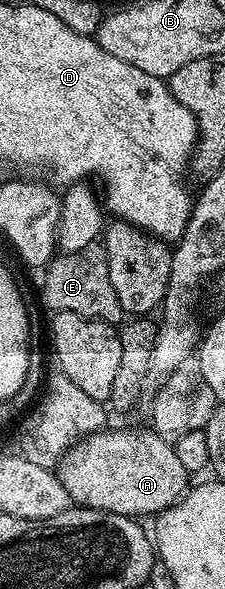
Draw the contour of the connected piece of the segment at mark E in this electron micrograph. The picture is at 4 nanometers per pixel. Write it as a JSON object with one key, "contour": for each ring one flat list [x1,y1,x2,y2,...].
{"contour":[[95,241,75,252,55,254,41,275,42,303,47,312,80,313,80,317,99,319,111,325,123,322,124,312,120,309,120,301,116,301,112,277,108,277,108,257,101,242]]}

